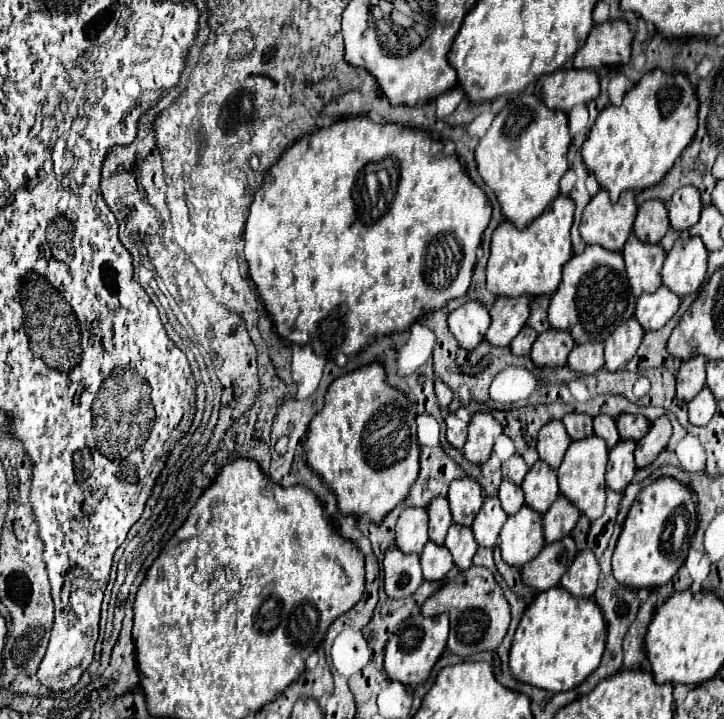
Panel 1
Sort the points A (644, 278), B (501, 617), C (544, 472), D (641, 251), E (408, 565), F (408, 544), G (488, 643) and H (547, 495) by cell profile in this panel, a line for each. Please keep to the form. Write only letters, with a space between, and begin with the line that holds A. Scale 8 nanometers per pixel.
A D
B G
C H
E
F

